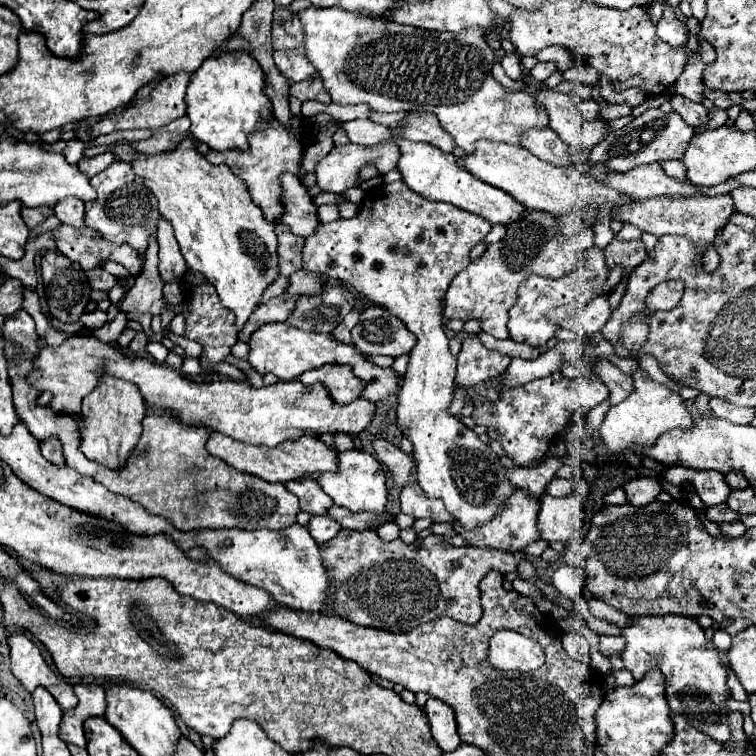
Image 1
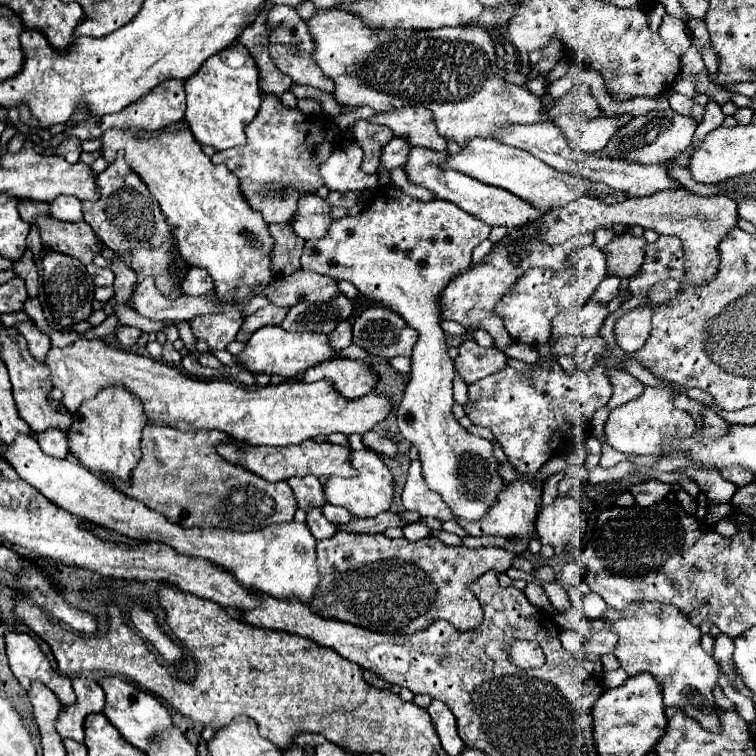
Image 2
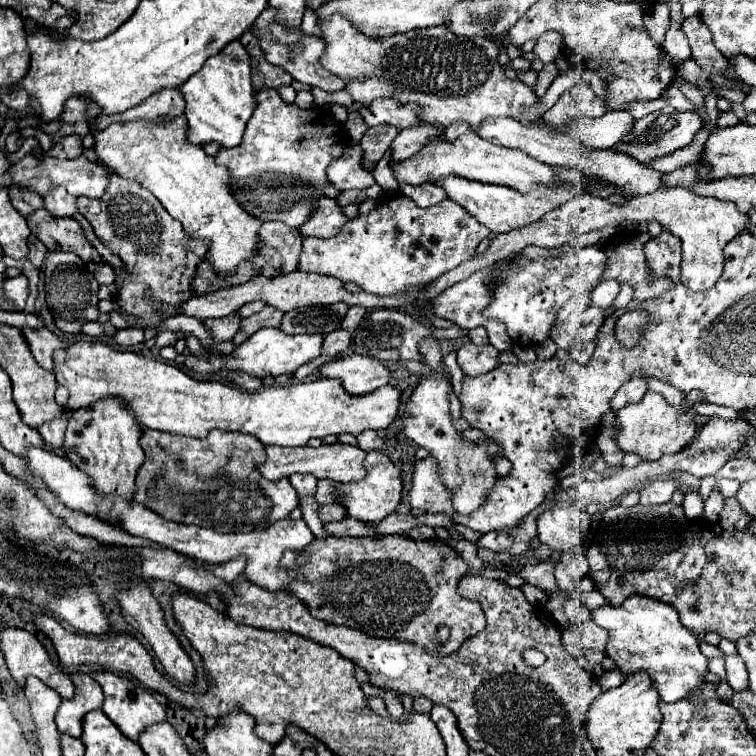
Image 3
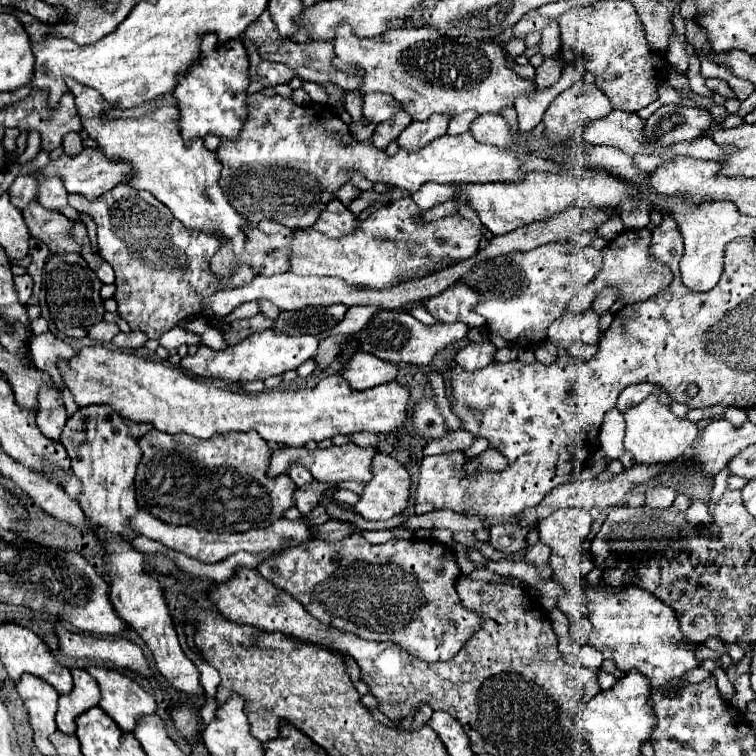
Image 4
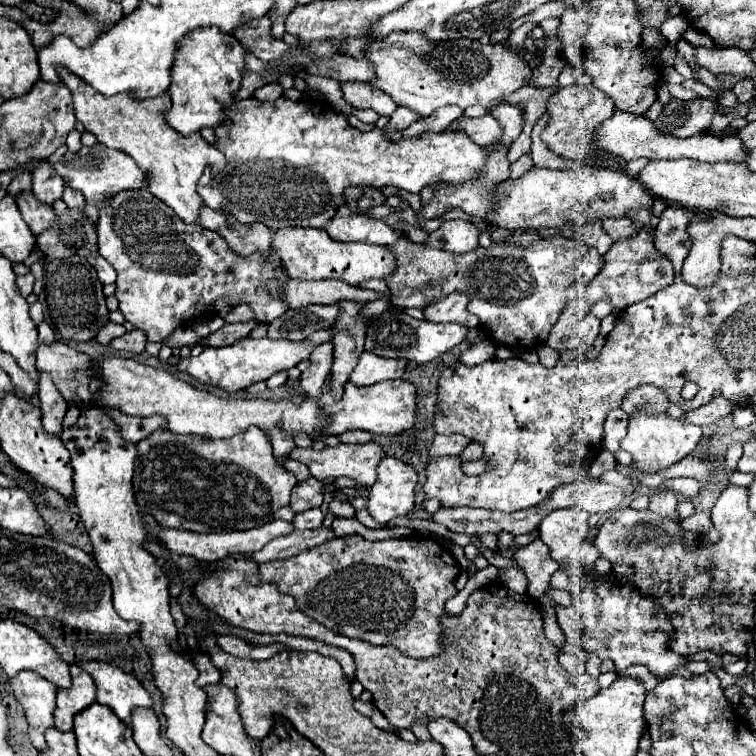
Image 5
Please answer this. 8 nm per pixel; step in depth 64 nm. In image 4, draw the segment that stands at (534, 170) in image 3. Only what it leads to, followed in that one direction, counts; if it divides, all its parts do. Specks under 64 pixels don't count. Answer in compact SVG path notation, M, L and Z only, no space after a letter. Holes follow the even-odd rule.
M262 94L248 96L248 114L242 122L240 136L236 140L222 140L222 162L224 174L220 178L220 186L232 208L244 216L248 222L278 222L286 228L300 230L310 228L318 222L320 210L326 208L328 202L338 200L336 192L342 184L350 180L350 172L360 172L370 182L382 182L388 186L396 186L408 192L416 192L424 182L438 184L482 184L482 182L516 182L526 174L518 172L518 154L514 150L504 150L498 146L488 146L476 142L470 132L460 136L440 136L420 148L418 152L408 152L398 148L394 156L388 156L386 150L378 150L372 140L358 142L350 134L350 126L340 120L334 110L324 104L310 102L310 106L298 106L290 98L274 96L266 98Z

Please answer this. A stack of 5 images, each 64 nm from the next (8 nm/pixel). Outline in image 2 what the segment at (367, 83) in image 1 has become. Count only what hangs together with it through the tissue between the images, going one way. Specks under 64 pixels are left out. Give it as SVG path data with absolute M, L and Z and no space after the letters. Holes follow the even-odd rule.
M338 8L318 10L308 22L314 38L314 60L322 72L336 84L336 100L342 106L370 106L378 112L422 104L432 112L438 134L464 144L468 138L490 138L498 126L508 122L534 124L542 120L542 102L528 88L510 84L498 76L496 50L490 34L484 28L438 28L438 30L370 30L356 18Z

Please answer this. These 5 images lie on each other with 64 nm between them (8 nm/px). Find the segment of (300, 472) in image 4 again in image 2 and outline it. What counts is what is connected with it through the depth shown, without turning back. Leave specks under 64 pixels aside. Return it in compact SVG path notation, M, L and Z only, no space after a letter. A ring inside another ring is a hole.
M316 476L290 478L288 484L290 484L290 488L292 488L294 494L296 494L298 508L302 508L302 510L308 510L310 506L318 506L318 508L322 508L322 506L326 504L326 498L324 498L320 480L318 480Z

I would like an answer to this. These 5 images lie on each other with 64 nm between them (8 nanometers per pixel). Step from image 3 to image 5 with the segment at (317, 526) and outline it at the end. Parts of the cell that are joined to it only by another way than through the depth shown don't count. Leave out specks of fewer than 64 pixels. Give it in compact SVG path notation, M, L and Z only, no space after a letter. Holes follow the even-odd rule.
M314 476L306 478L304 482L298 482L292 488L292 496L290 496L290 508L294 512L304 512L310 508L320 508L322 506L322 486L324 482L316 480Z

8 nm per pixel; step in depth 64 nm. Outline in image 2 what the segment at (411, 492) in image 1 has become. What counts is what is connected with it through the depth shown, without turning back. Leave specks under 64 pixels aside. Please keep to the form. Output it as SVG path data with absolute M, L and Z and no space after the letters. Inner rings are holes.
M414 460L410 464L410 474L404 486L404 494L402 494L402 502L406 506L406 510L416 510L420 512L420 516L432 516L438 520L458 520L452 510L446 506L446 502L440 498L438 492L428 490L426 480L422 476L422 462Z

